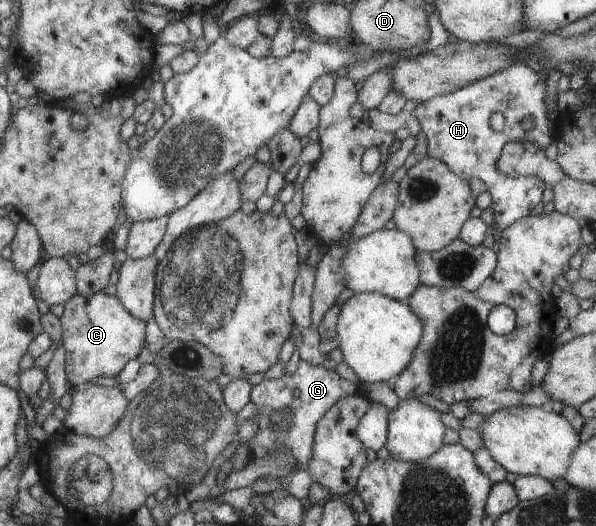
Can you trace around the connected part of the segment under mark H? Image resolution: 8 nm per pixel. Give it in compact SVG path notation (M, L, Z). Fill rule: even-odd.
M524 63L506 64L502 68L496 68L488 77L481 77L480 80L471 81L468 85L463 85L455 91L431 97L428 101L419 102L415 105L411 115L419 124L420 135L427 141L427 156L439 159L449 167L449 170L457 177L468 181L471 178L479 179L487 187L487 192L491 196L491 210L494 218L496 232L502 232L513 221L519 217L526 217L530 211L541 202L542 193L546 184L537 175L517 175L507 177L505 173L500 173L497 169L498 160L505 145L511 141L517 143L533 143L539 151L544 151L545 147L552 142L551 129L547 127L546 106L545 106L545 79L539 71L527 67ZM499 112L503 115L504 125L500 131L493 130L488 121L493 113ZM528 116L533 119L534 127L531 131L523 131L521 119Z

